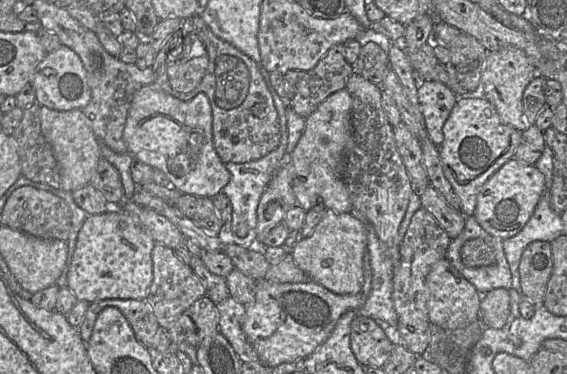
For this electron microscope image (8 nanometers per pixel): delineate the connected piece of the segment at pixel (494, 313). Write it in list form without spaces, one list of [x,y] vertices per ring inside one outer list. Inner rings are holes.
[[[497,288],[482,294],[480,319],[485,328],[502,328],[506,324],[509,314],[509,290]]]

